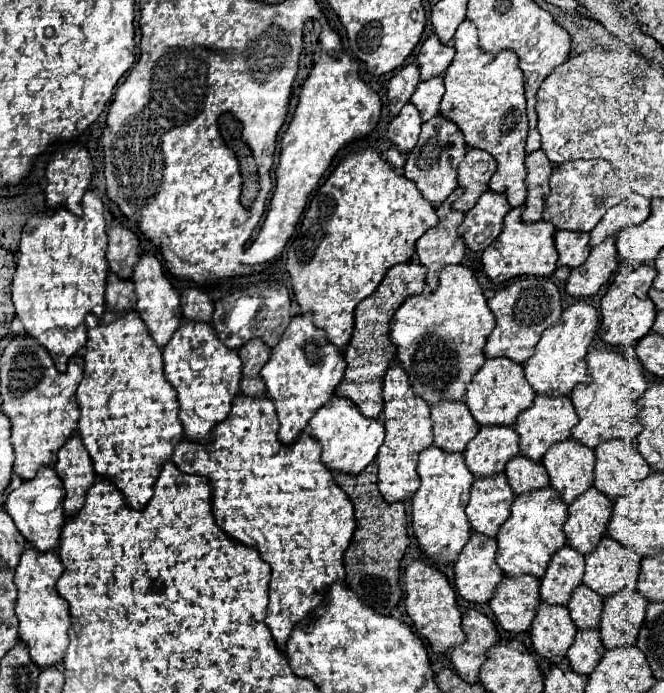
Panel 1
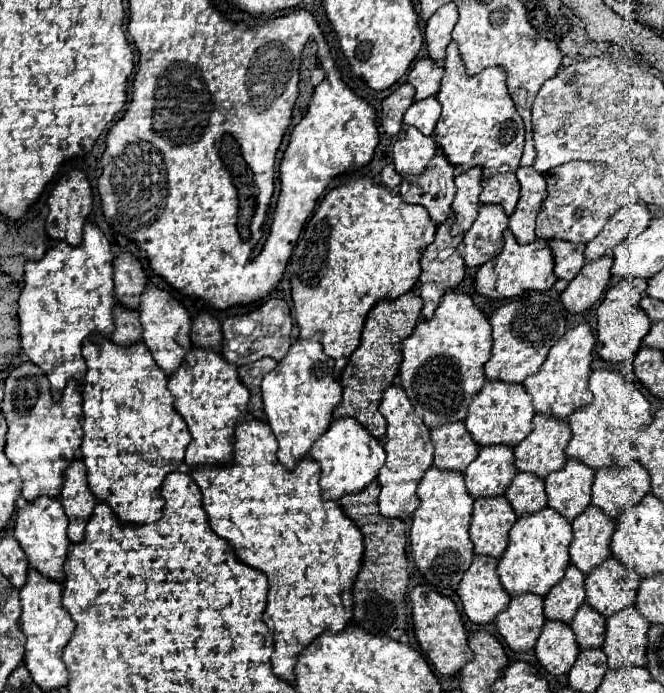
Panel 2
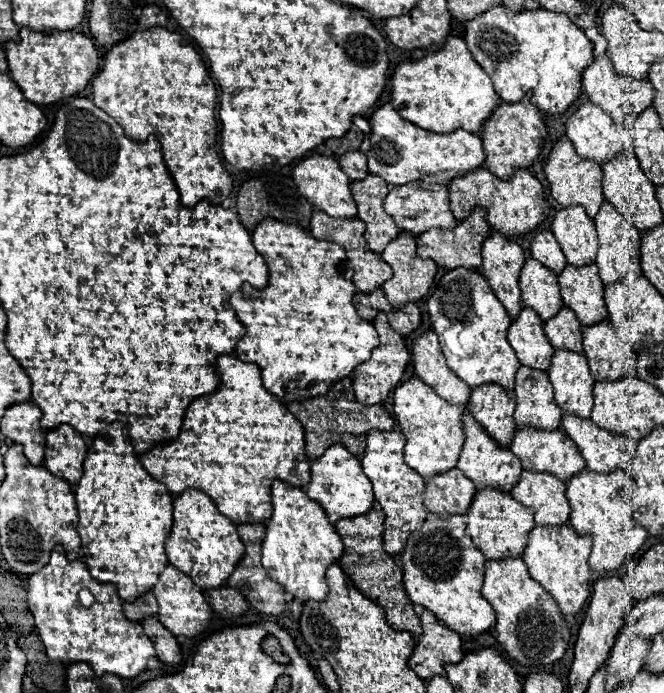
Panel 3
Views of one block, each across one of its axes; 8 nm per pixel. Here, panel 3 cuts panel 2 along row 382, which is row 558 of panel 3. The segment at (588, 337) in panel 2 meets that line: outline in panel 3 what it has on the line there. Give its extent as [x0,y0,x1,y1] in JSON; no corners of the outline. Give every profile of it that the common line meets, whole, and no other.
[522,526,592,616]

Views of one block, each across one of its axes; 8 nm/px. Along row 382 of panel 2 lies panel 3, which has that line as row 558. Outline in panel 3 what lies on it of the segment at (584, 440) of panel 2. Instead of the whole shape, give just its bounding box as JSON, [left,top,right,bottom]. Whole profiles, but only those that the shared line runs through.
[566,470,648,574]

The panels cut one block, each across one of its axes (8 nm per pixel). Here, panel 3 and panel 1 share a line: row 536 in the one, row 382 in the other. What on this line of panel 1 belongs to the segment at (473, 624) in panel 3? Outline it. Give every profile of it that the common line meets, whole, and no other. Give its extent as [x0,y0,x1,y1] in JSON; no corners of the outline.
[390,266,494,406]

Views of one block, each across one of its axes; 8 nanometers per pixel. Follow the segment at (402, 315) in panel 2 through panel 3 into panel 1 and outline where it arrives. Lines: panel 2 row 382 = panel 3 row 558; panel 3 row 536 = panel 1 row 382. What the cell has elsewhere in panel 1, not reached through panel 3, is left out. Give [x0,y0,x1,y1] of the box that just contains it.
[336,262,426,418]

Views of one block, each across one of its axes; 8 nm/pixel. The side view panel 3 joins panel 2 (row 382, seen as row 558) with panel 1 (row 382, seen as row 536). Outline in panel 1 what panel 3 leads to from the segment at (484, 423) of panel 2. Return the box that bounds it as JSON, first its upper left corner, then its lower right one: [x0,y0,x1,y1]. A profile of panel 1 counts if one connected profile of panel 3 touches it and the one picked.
[464,358,536,426]

